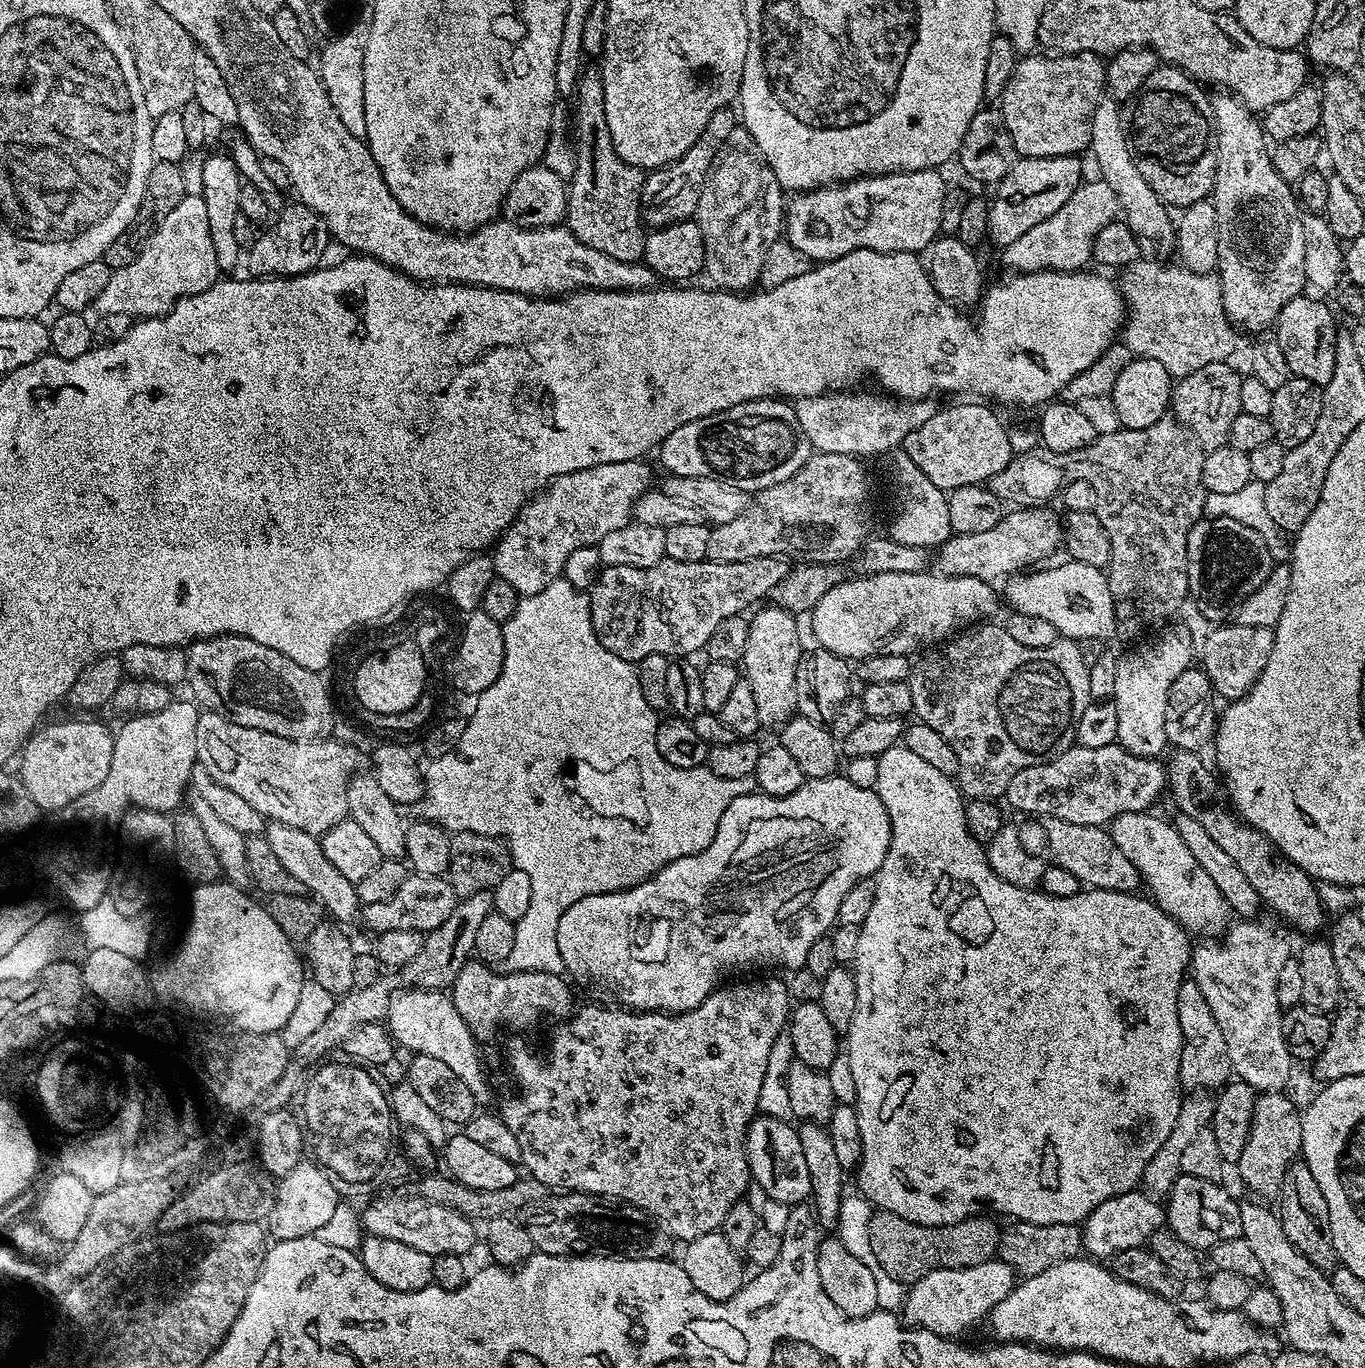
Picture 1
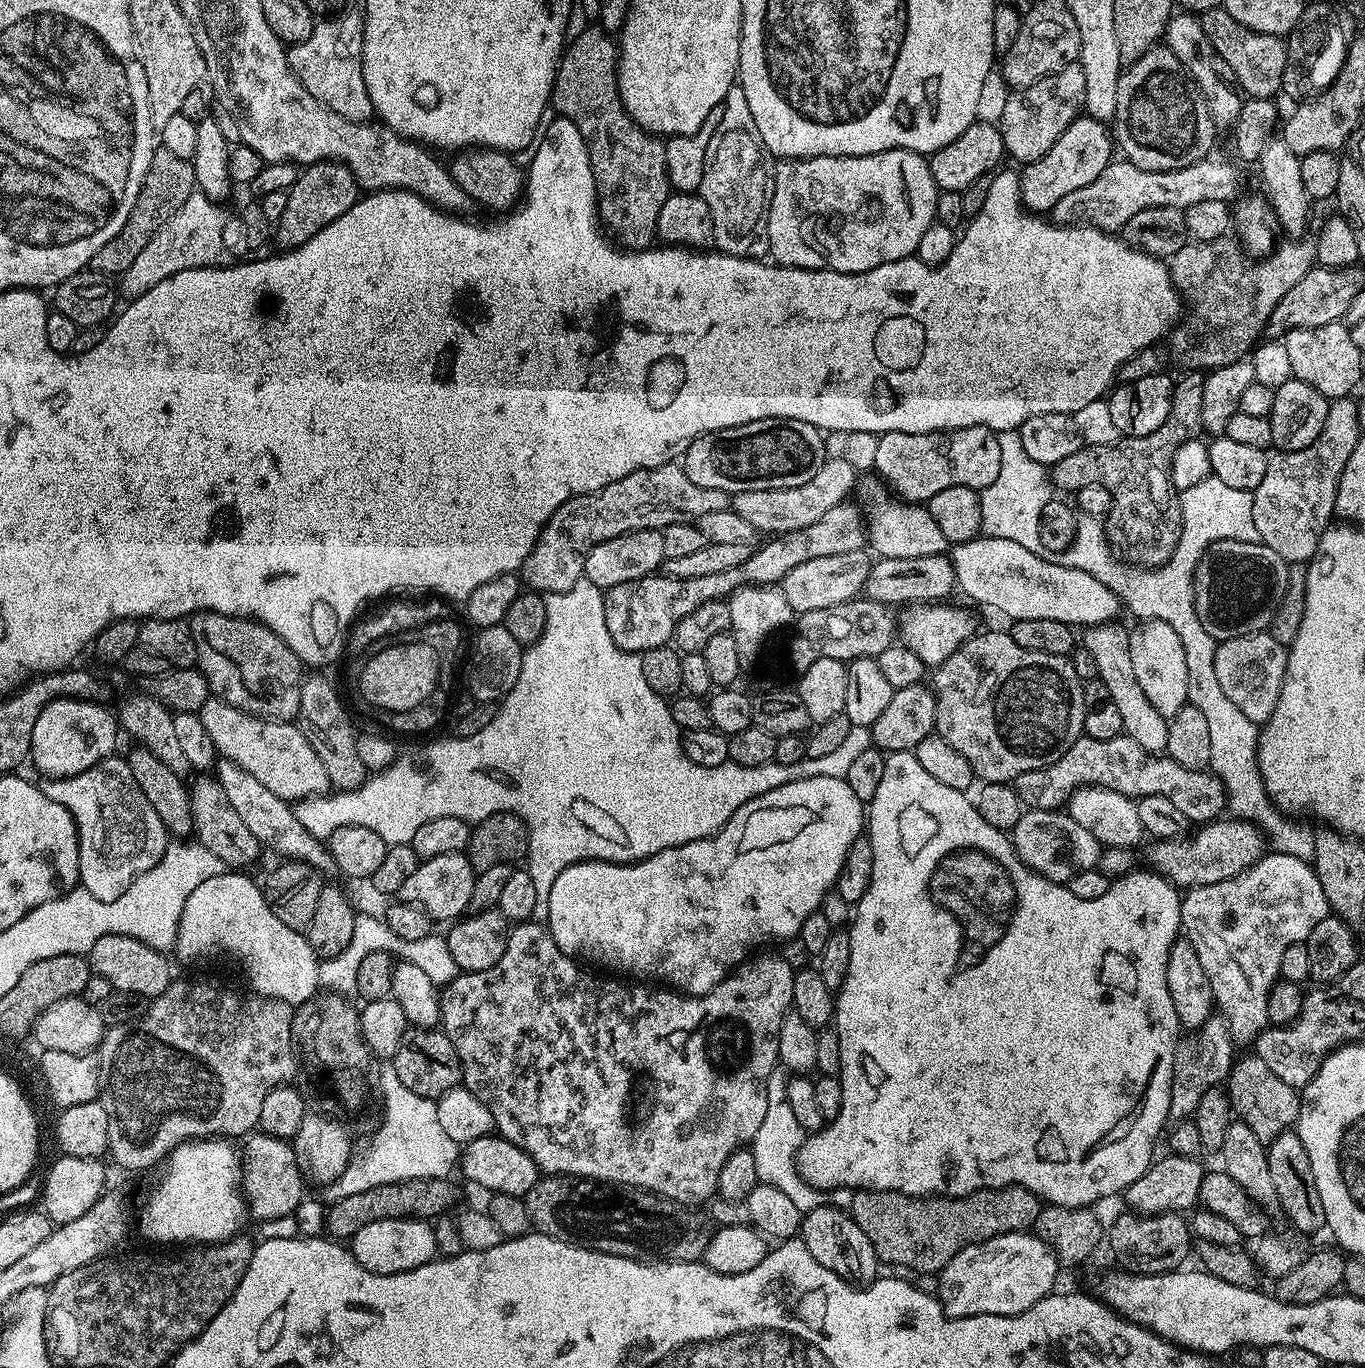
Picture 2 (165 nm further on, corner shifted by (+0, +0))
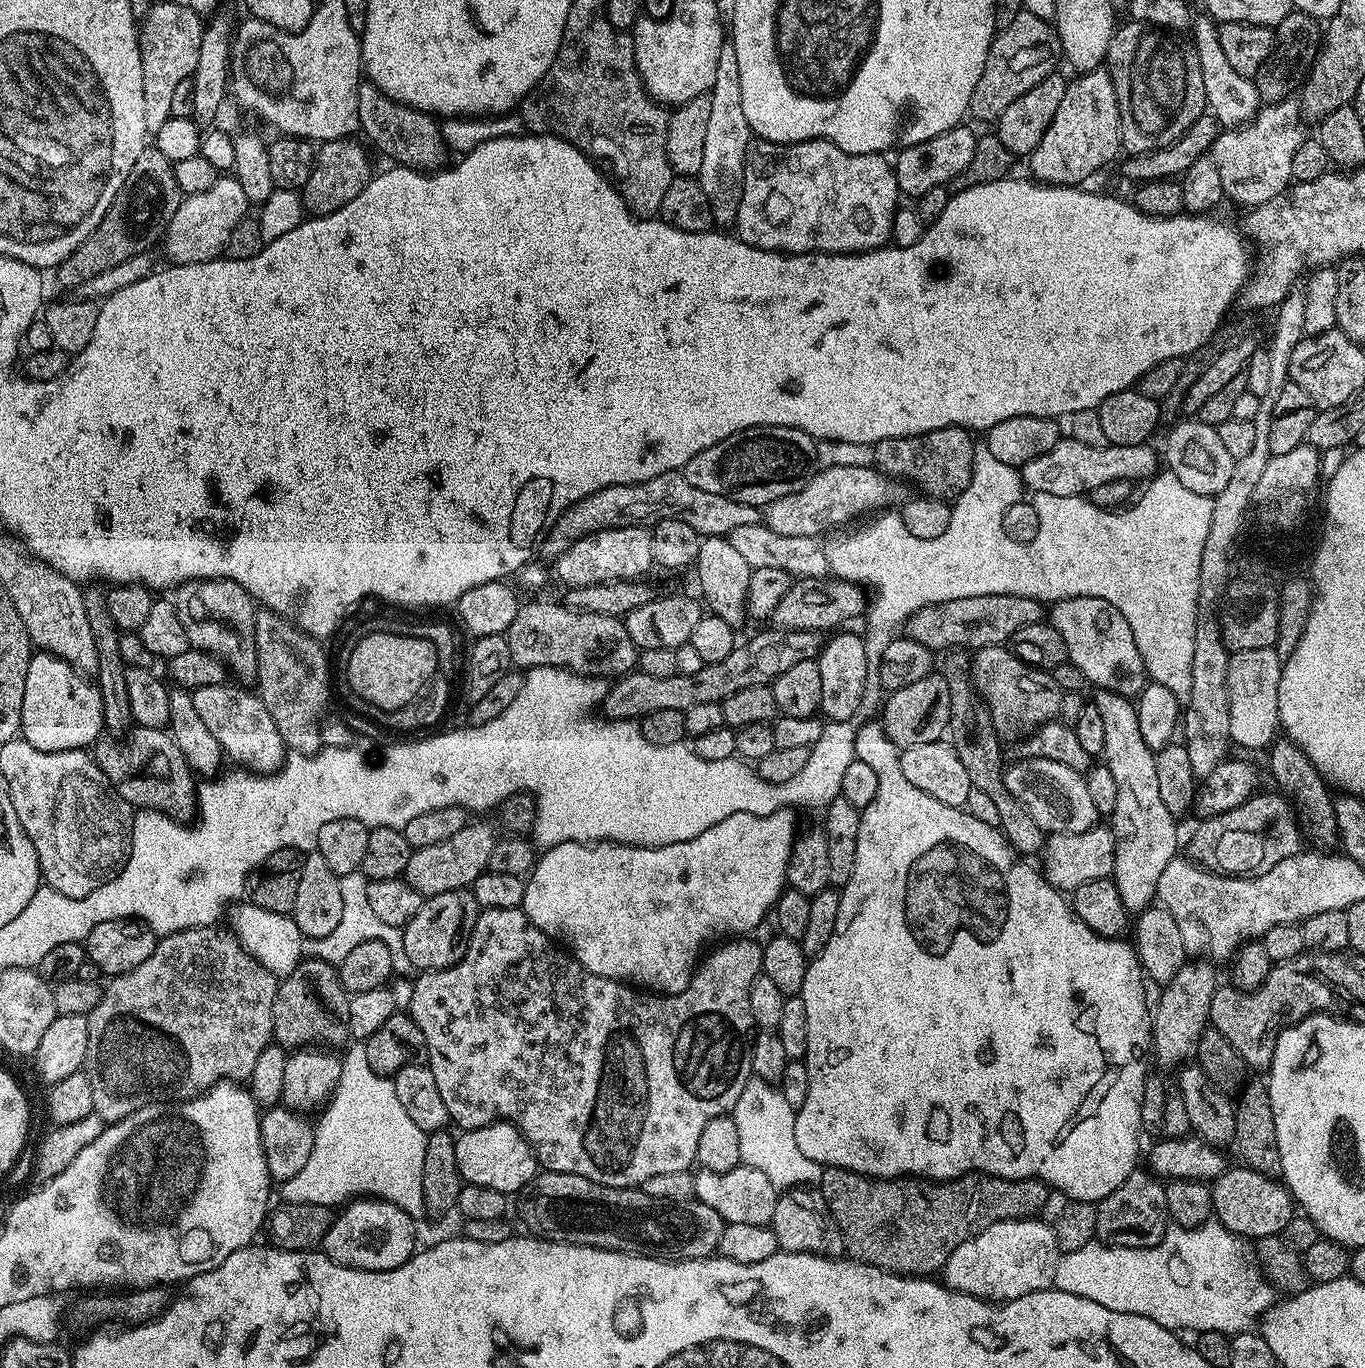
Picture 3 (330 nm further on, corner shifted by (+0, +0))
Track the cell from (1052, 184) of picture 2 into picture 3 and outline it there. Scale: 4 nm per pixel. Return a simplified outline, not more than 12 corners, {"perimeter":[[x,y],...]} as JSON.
{"perimeter":[[1101,66],[1073,83],[1031,153],[1035,179],[1080,186],[1120,152],[1126,104]]}

